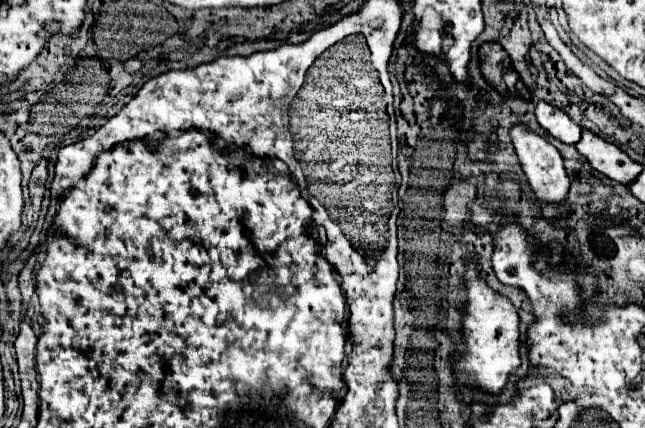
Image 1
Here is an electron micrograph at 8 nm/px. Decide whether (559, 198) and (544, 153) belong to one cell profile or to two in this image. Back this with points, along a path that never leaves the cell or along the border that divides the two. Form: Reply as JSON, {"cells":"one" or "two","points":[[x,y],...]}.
{"cells":"one","points":[[558,167]]}

